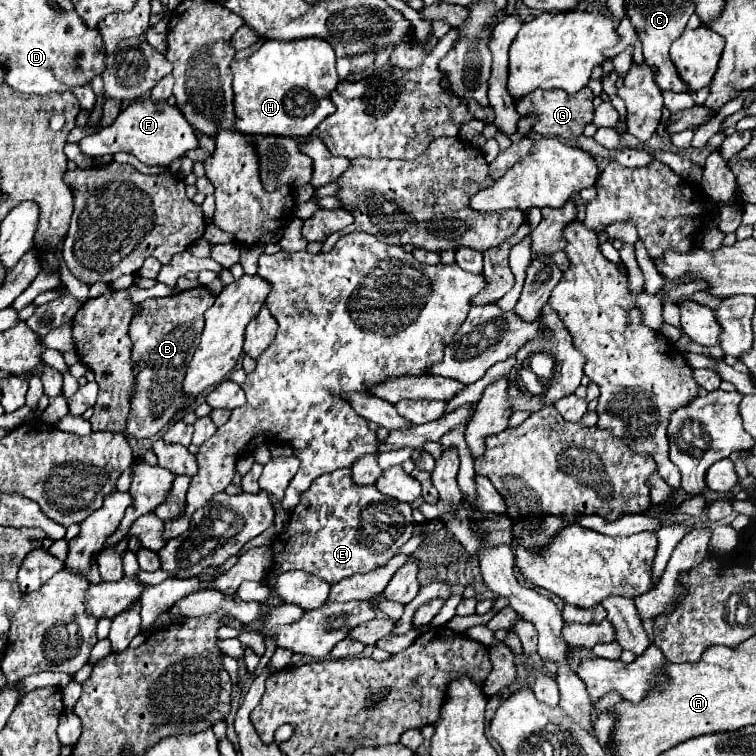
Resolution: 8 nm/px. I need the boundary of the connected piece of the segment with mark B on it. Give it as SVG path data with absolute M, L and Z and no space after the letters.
M196 287L170 297L142 301L142 309L130 325L130 339L134 343L132 359L136 363L136 391L128 415L130 437L154 437L176 417L176 413L188 401L188 397L184 397L180 389L182 379L194 355L194 349L200 343L200 335L204 329L204 311L210 309L214 301L216 297L208 291L208 287Z

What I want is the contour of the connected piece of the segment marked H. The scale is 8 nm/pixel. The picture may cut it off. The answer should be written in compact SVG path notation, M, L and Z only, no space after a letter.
M306 37L304 41L264 41L264 45L254 53L250 55L248 59L242 59L242 61L232 61L232 73L234 73L234 81L232 81L232 89L234 89L234 111L236 111L236 131L238 133L244 133L244 135L274 135L274 137L292 137L292 139L300 139L300 137L306 137L310 135L318 123L328 117L330 113L336 111L336 107L332 105L330 101L330 93L332 89L336 89L338 85L338 73L336 73L336 55L334 55L334 49L332 45L328 45L328 41L320 41L318 37Z

